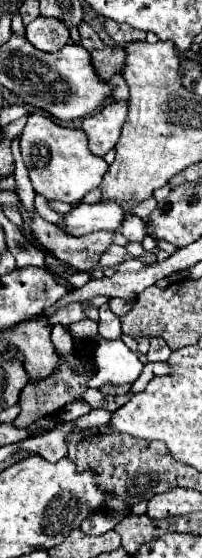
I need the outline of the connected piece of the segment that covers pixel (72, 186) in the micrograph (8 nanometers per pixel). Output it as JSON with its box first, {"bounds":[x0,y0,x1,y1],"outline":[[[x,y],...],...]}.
{"bounds":[19,113,109,205],"outline":[[[39,113],[29,115],[19,137],[19,147],[35,193],[47,197],[49,201],[63,201],[71,205],[81,203],[83,197],[103,181],[103,175],[109,169],[105,159],[89,153],[87,135],[81,129],[65,129]]]}

